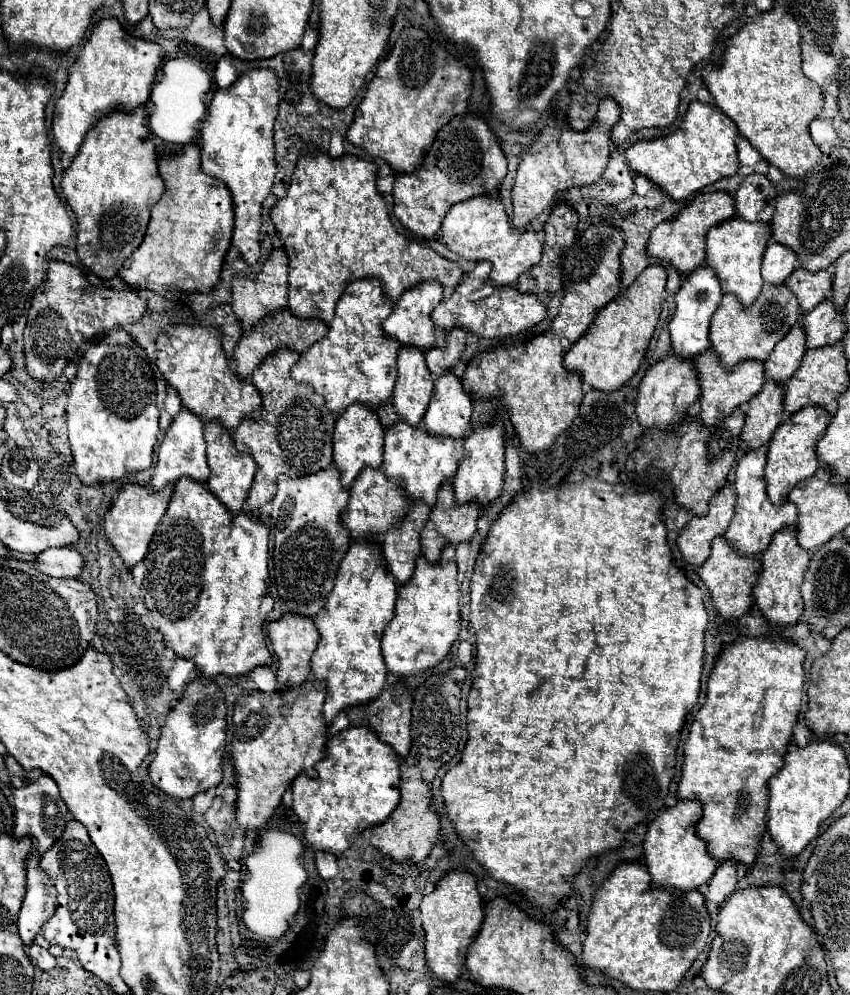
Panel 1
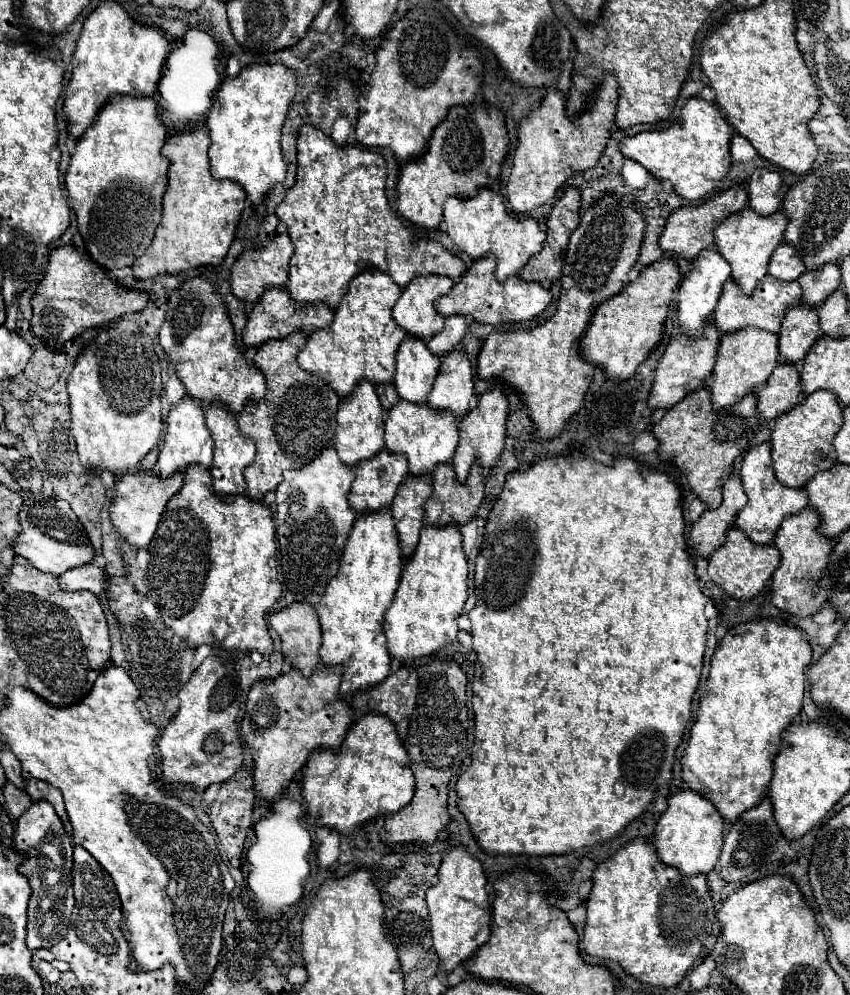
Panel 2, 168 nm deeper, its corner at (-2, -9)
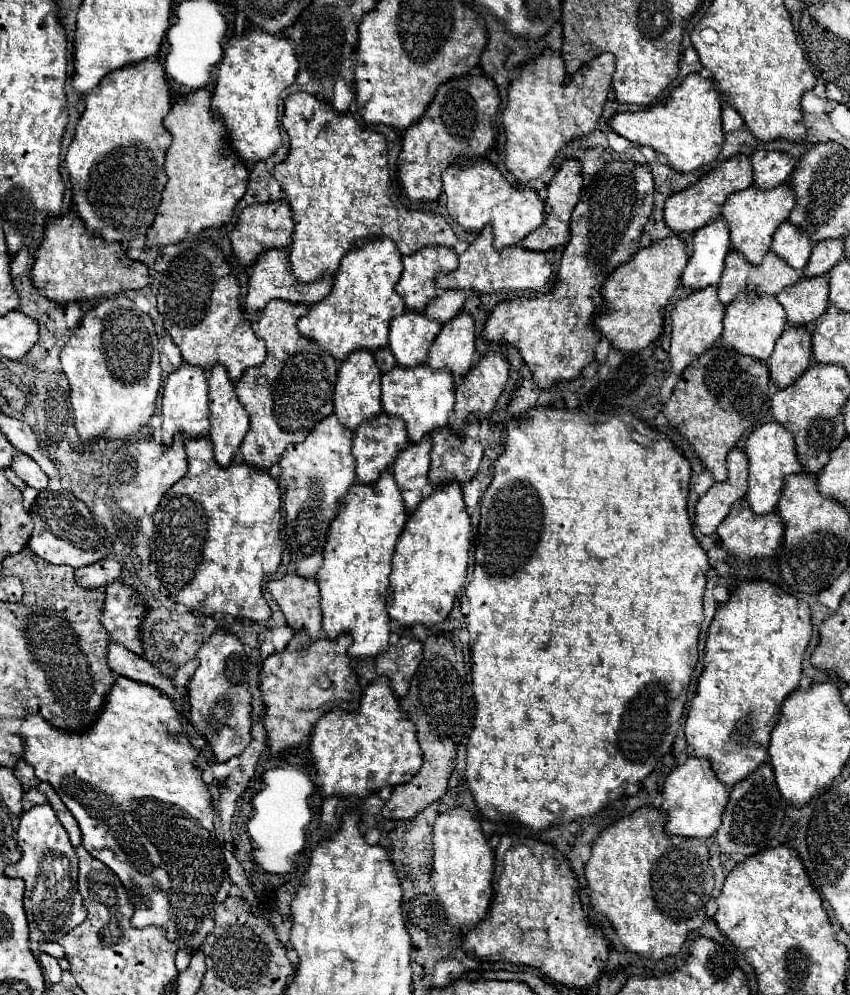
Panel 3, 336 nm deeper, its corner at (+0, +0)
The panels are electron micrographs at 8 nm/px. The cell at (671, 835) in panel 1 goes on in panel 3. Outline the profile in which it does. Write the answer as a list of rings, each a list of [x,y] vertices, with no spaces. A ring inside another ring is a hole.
[[[688,757],[682,765],[678,765],[664,783],[662,789],[662,811],[668,813],[666,831],[672,835],[684,835],[684,837],[696,837],[696,839],[708,839],[716,833],[722,821],[722,813],[728,803],[730,789],[714,775],[710,761],[700,757]]]

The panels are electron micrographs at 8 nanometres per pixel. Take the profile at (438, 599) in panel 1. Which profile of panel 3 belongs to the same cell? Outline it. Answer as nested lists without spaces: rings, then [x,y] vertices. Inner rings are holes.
[[[456,483],[452,487],[436,487],[420,501],[408,517],[394,551],[388,589],[390,619],[396,619],[400,627],[412,627],[416,623],[436,625],[450,615],[466,581],[470,531],[472,525],[462,499],[462,487],[456,487]]]

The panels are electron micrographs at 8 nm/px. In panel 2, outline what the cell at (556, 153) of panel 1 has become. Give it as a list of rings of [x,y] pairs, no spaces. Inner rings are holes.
[[[606,74],[592,108],[582,112],[576,122],[570,122],[566,116],[564,94],[558,90],[550,90],[544,96],[540,108],[524,118],[518,126],[518,148],[514,154],[510,182],[506,186],[512,212],[522,216],[548,204],[572,174],[598,166],[612,134],[616,108],[618,84],[612,74]]]

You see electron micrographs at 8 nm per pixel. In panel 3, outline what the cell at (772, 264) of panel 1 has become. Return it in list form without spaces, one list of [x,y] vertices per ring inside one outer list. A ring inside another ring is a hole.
[[[786,221],[774,233],[772,251],[776,255],[780,255],[790,267],[804,269],[806,263],[808,263],[808,259],[810,259],[812,239],[808,239],[808,235],[804,235],[804,231],[800,231],[798,227],[794,227],[792,223]]]

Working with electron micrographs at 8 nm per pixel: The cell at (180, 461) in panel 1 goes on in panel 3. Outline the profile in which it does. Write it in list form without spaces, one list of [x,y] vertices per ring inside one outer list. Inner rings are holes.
[[[182,363],[176,371],[172,371],[164,381],[162,391],[162,441],[164,445],[172,443],[176,431],[184,433],[186,439],[190,437],[204,437],[204,387],[206,385],[206,371],[202,367],[192,367]]]

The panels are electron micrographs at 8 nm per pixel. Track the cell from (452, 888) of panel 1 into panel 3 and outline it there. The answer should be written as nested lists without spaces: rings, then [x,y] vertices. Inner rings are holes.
[[[456,807],[438,813],[434,821],[434,863],[432,883],[438,893],[448,921],[460,929],[468,929],[484,919],[492,901],[492,871],[494,851],[490,849],[480,823],[468,809]]]

